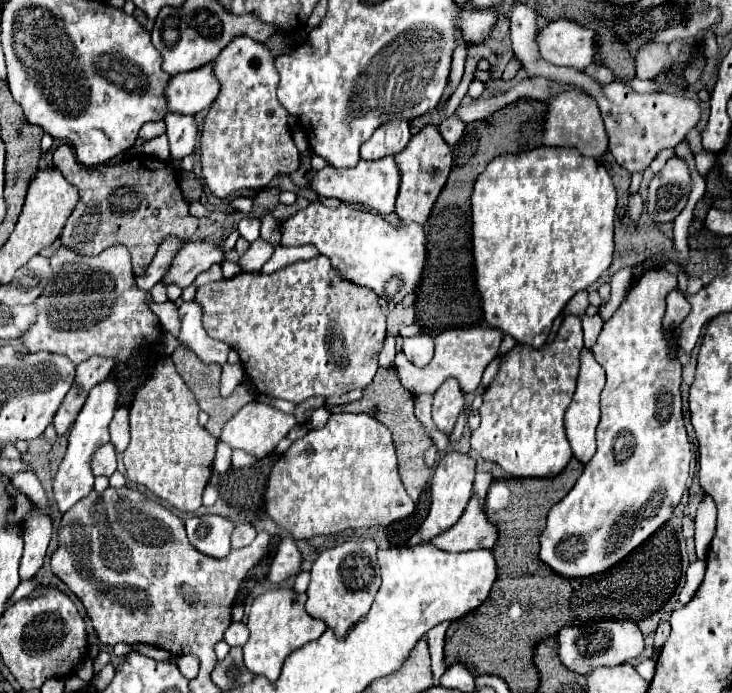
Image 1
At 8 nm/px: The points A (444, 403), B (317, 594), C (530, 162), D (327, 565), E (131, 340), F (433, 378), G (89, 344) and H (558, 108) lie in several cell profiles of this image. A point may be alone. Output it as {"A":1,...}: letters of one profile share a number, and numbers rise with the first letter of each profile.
{"A":1,"B":2,"C":3,"D":2,"E":4,"F":5,"G":4,"H":6}

